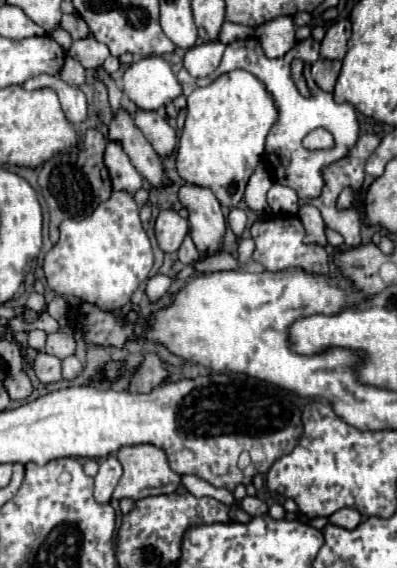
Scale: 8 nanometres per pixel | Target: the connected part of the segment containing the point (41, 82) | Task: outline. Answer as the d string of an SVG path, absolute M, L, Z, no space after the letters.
M41 74L35 76L31 80L27 80L23 84L25 90L39 90L39 88L51 88L57 92L59 100L61 100L61 108L67 116L67 120L71 124L79 124L87 118L87 102L85 102L85 94L75 88L69 86L67 82L63 82L59 76L49 76L49 74Z

